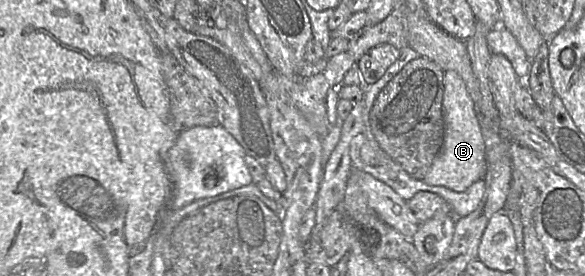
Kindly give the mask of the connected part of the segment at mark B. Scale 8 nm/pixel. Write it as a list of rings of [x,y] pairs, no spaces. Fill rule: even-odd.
[[[452,70],[444,71],[442,109],[445,125],[444,141],[423,180],[432,186],[443,186],[456,192],[463,192],[484,175],[485,139],[478,120],[476,105],[467,86],[459,74]]]

